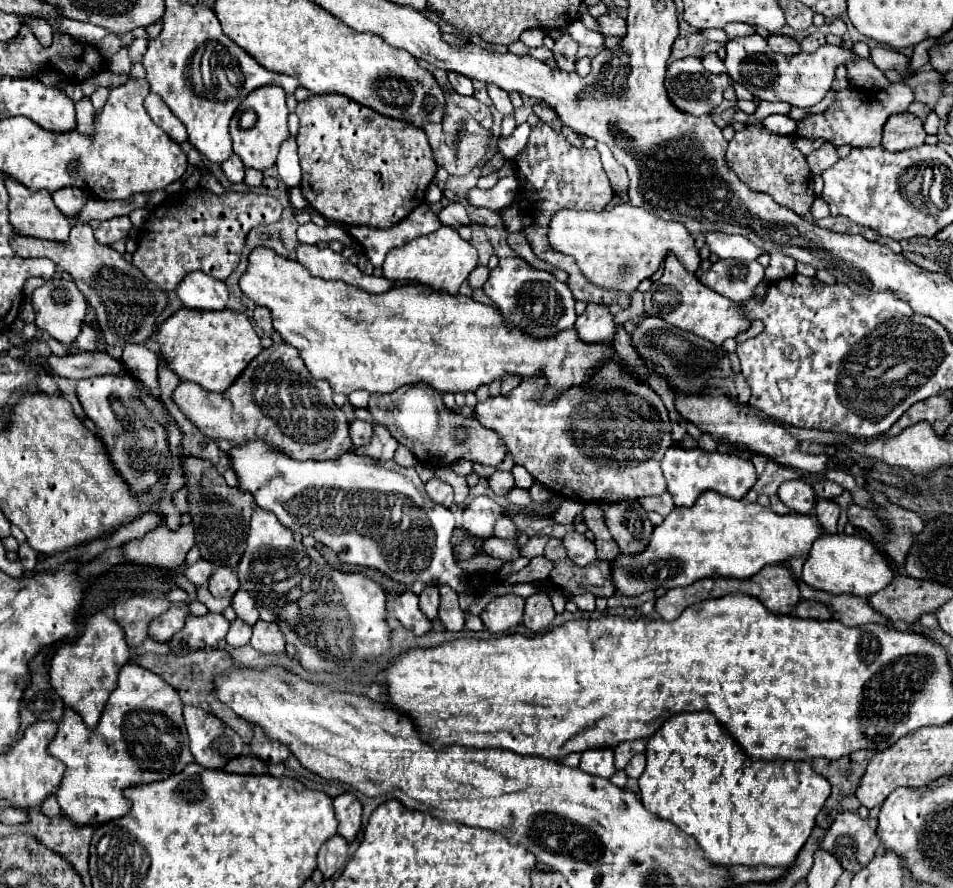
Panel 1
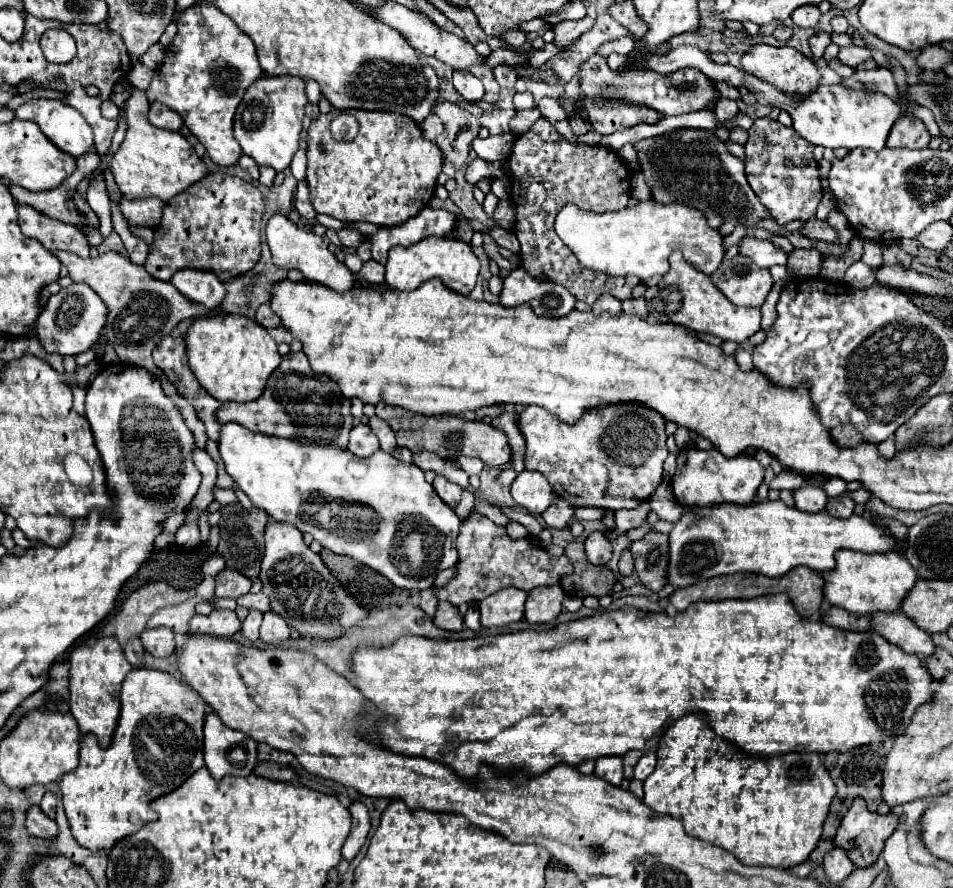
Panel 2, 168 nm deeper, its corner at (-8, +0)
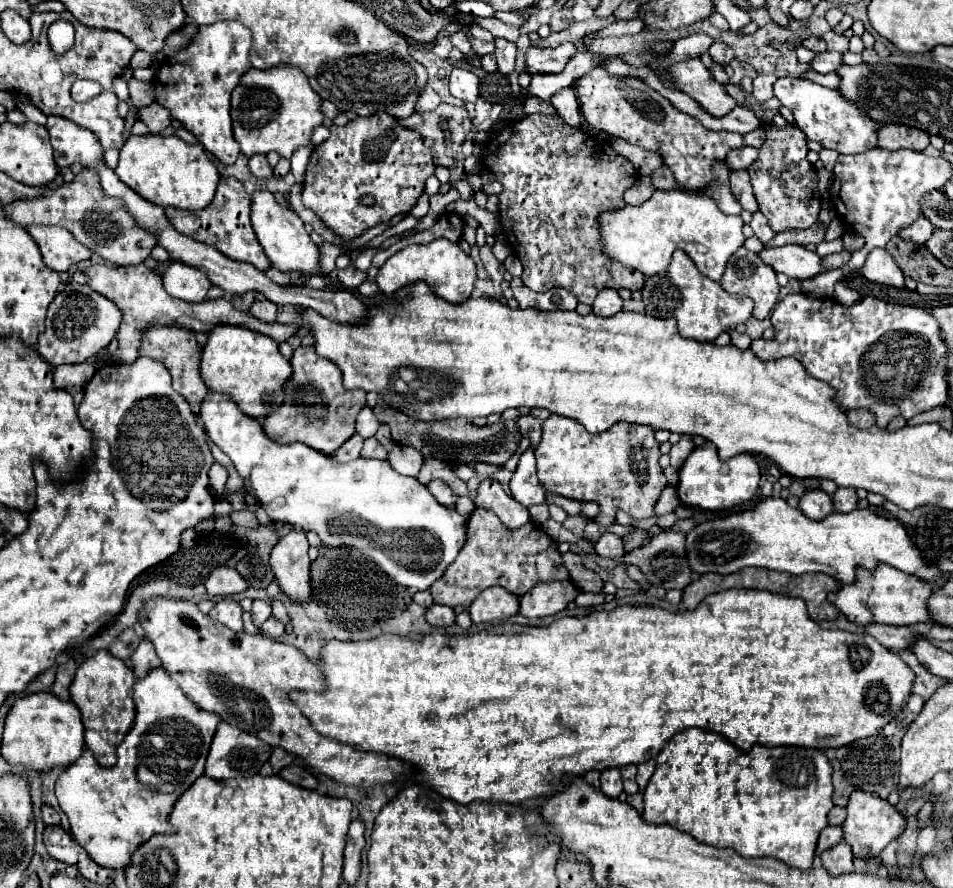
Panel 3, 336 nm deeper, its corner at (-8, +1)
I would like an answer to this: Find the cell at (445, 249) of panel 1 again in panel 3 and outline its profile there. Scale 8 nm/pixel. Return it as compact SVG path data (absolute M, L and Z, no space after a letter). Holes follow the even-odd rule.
M440 238L430 244L416 244L416 246L402 248L400 252L396 252L392 258L386 260L386 264L380 268L376 276L376 284L386 296L394 296L406 284L418 280L424 280L438 298L452 304L460 304L468 300L472 294L476 282L476 264L468 254L460 250L456 242Z

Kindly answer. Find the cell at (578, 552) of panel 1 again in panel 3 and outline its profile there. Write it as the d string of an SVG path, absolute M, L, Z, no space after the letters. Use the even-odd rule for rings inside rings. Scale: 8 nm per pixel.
M604 532L600 536L600 540L596 542L596 552L610 560L620 560L626 554L624 546L622 546L622 538L618 538L616 534L610 534L610 532Z

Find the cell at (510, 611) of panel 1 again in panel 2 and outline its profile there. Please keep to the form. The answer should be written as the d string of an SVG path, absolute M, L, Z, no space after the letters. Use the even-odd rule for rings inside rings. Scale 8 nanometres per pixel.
M504 587L498 593L482 599L478 603L482 627L502 627L516 623L524 617L526 593L514 587Z

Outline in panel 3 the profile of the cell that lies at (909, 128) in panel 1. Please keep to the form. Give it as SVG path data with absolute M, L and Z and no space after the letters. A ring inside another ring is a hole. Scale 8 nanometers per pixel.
M884 124L878 132L878 146L884 150L900 150L900 148L912 148L922 152L928 148L928 132L910 128L904 124Z

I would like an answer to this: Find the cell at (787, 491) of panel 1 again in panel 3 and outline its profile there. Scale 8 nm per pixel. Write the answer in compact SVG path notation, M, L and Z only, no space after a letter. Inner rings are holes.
M806 490L800 498L798 508L812 520L822 520L824 516L828 516L834 510L832 498L822 490Z

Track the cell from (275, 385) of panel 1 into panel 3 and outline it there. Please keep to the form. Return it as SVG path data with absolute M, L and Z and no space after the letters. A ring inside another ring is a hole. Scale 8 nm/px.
M296 348L290 358L290 364L292 378L284 388L286 400L284 404L280 404L280 408L276 408L274 414L260 420L262 430L270 440L278 444L304 442L324 454L332 454L354 434L356 414L364 408L364 392L348 392L342 386L340 368L334 362L320 358L314 348Z

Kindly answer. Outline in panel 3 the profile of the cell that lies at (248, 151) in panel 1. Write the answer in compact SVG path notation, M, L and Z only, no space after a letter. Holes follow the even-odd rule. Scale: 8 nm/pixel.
M274 66L270 70L250 68L232 92L234 138L244 156L278 152L290 158L298 146L310 144L312 130L322 122L320 96L312 92L308 78L294 66Z

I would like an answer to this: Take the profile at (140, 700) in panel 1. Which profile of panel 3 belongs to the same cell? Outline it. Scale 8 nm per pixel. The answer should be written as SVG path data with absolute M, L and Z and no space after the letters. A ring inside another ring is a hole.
M152 668L152 672L144 676L144 680L136 680L134 706L136 720L118 746L118 762L112 768L96 764L94 754L86 748L82 756L56 780L56 798L70 820L70 834L74 836L74 840L88 852L88 856L96 864L118 870L130 864L130 854L150 836L174 832L168 822L168 814L180 794L186 792L190 784L204 774L208 748L216 732L216 724L220 722L220 716L216 716L214 712L204 712L196 704L192 704L192 700L184 696L180 686L172 682L168 672L164 672L164 668Z

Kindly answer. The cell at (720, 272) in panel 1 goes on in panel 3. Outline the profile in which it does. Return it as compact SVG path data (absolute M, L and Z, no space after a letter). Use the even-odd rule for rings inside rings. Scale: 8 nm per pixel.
M738 248L728 260L726 272L720 280L722 288L730 294L744 294L754 300L754 318L766 318L778 298L780 286L776 284L776 272L764 264L758 254Z

